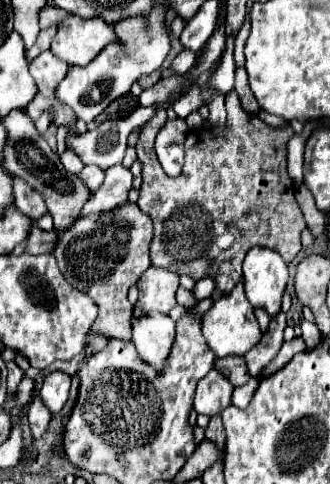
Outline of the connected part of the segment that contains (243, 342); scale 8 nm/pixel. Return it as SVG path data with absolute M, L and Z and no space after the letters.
M239 283L231 293L227 293L225 297L217 299L209 311L203 313L203 321L201 321L201 333L207 341L207 345L213 349L213 353L217 357L225 357L225 355L245 355L251 347L255 347L261 339L261 331L257 325L257 319L253 315L253 307L249 305L249 301L245 299L245 291L243 291L243 283Z

